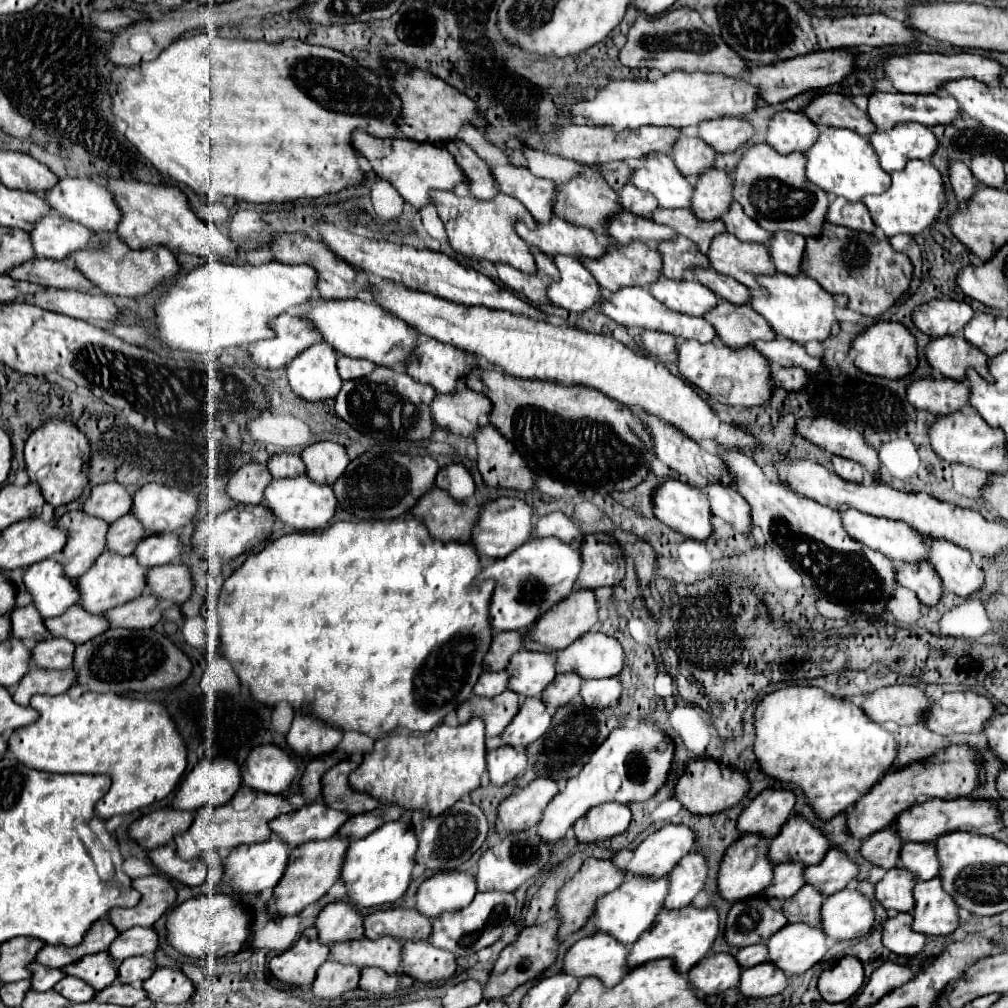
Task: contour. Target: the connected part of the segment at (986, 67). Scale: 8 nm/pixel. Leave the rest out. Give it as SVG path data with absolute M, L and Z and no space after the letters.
M908 53L900 57L892 57L884 63L884 75L892 81L892 85L902 93L938 93L948 81L972 77L982 83L1000 83L1002 69L998 61L978 55L978 53Z

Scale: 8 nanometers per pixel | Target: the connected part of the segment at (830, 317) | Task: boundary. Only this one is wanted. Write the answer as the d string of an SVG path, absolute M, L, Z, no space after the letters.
M776 273L772 277L768 275L762 275L758 277L758 283L766 289L764 295L752 295L752 309L758 311L770 325L772 329L790 339L790 341L796 341L796 343L808 343L808 341L824 341L830 337L830 331L832 331L832 325L836 321L836 315L834 315L834 303L836 303L836 309L846 309L848 305L848 297L846 295L830 295L826 293L824 289L820 289L820 285L800 273L796 277L790 277L790 275L784 275L784 273Z

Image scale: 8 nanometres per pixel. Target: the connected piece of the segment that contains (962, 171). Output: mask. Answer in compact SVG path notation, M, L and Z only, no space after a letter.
M962 161L950 163L950 183L952 183L952 189L954 189L960 203L966 203L974 195L972 191L976 191L974 175L972 175L970 167Z

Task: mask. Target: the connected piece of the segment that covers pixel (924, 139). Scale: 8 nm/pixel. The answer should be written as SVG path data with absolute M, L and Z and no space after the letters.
M904 123L870 137L884 171L902 171L912 159L930 159L938 149L936 135L918 123Z

